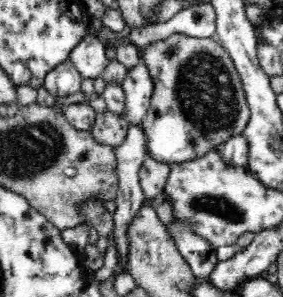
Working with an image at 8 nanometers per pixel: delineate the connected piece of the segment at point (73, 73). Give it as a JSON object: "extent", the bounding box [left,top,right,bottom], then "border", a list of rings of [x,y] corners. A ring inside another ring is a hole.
{"extent":[43,60,81,97],"border":[[[68,60],[46,74],[43,87],[55,97],[66,97],[81,90],[81,73]]]}

